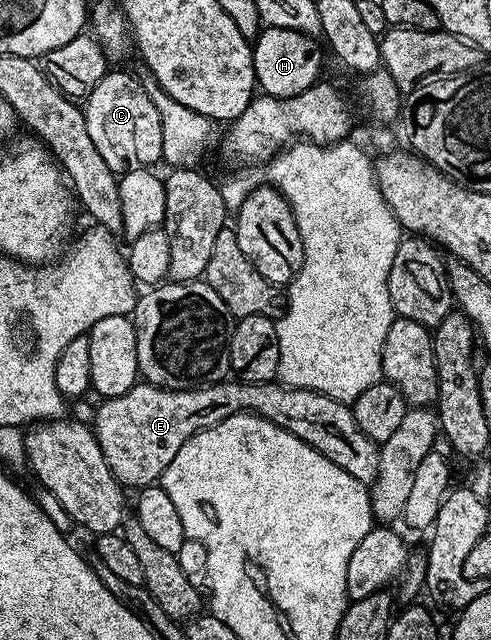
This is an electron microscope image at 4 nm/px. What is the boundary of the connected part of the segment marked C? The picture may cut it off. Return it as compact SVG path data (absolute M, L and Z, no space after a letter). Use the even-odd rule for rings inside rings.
M107 70L104 78L100 78L84 98L84 111L88 134L96 150L100 150L100 158L108 162L115 174L150 168L162 160L164 130L160 110L156 110L152 98L148 98L148 90L144 90L139 77Z

